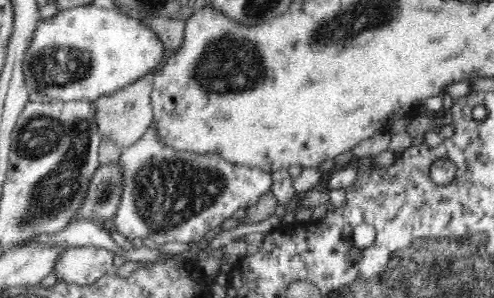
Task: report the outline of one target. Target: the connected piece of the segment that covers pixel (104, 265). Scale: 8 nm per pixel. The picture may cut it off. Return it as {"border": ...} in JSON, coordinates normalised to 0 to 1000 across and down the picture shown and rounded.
{"border":[[[142,829],[117,866],[107,916],[117,946],[194,946],[204,926],[231,906],[225,859],[213,832]]]}

